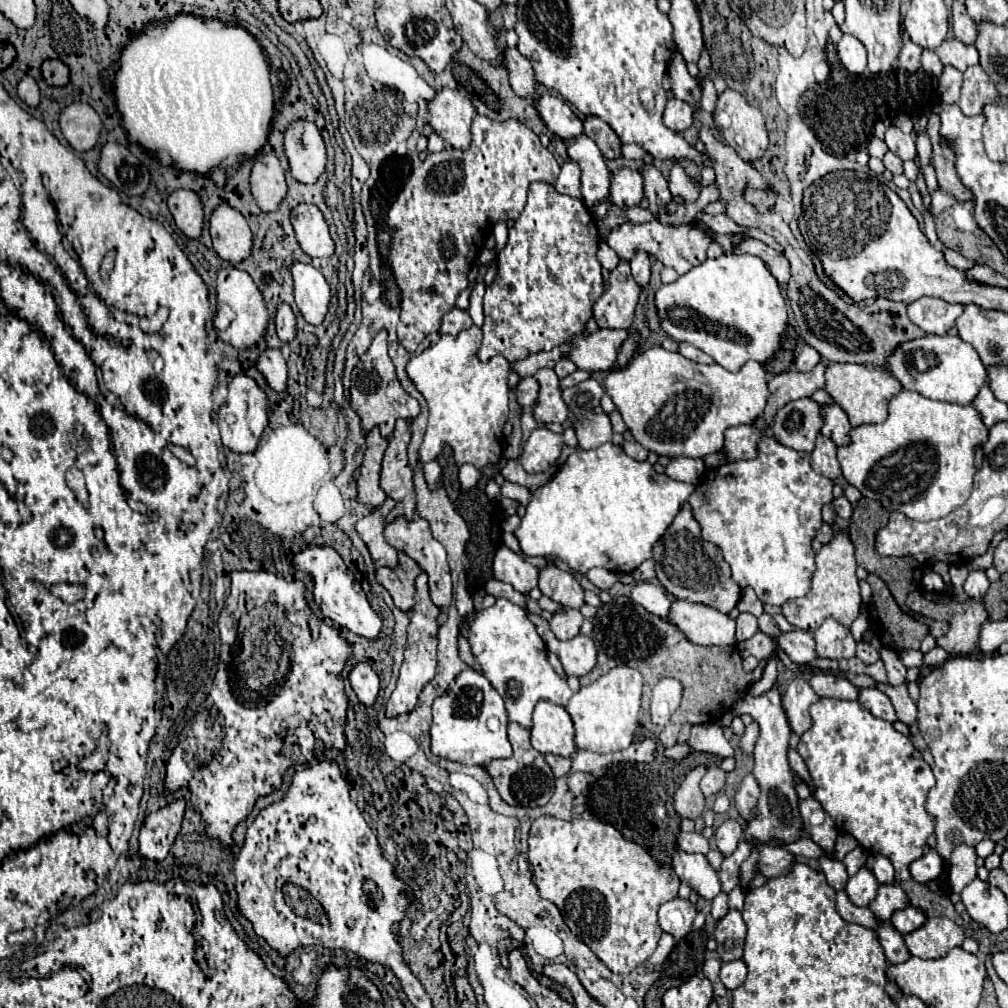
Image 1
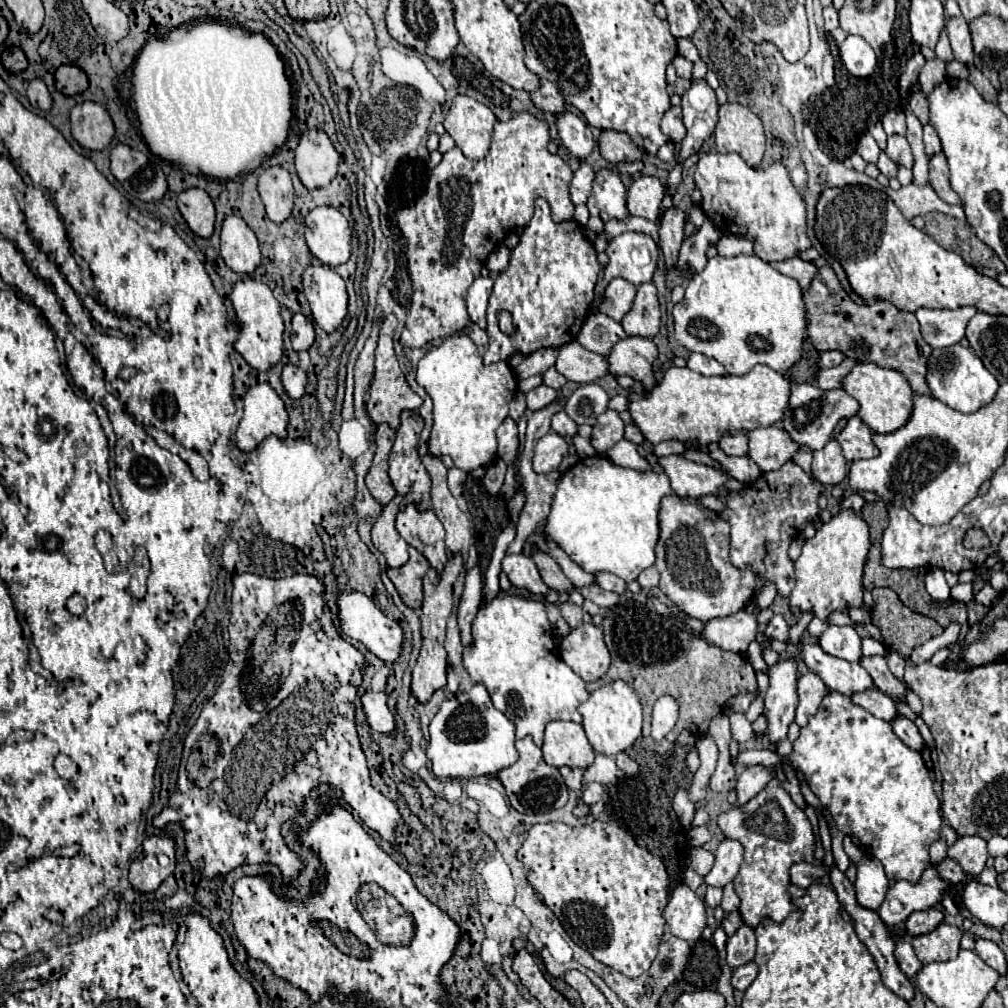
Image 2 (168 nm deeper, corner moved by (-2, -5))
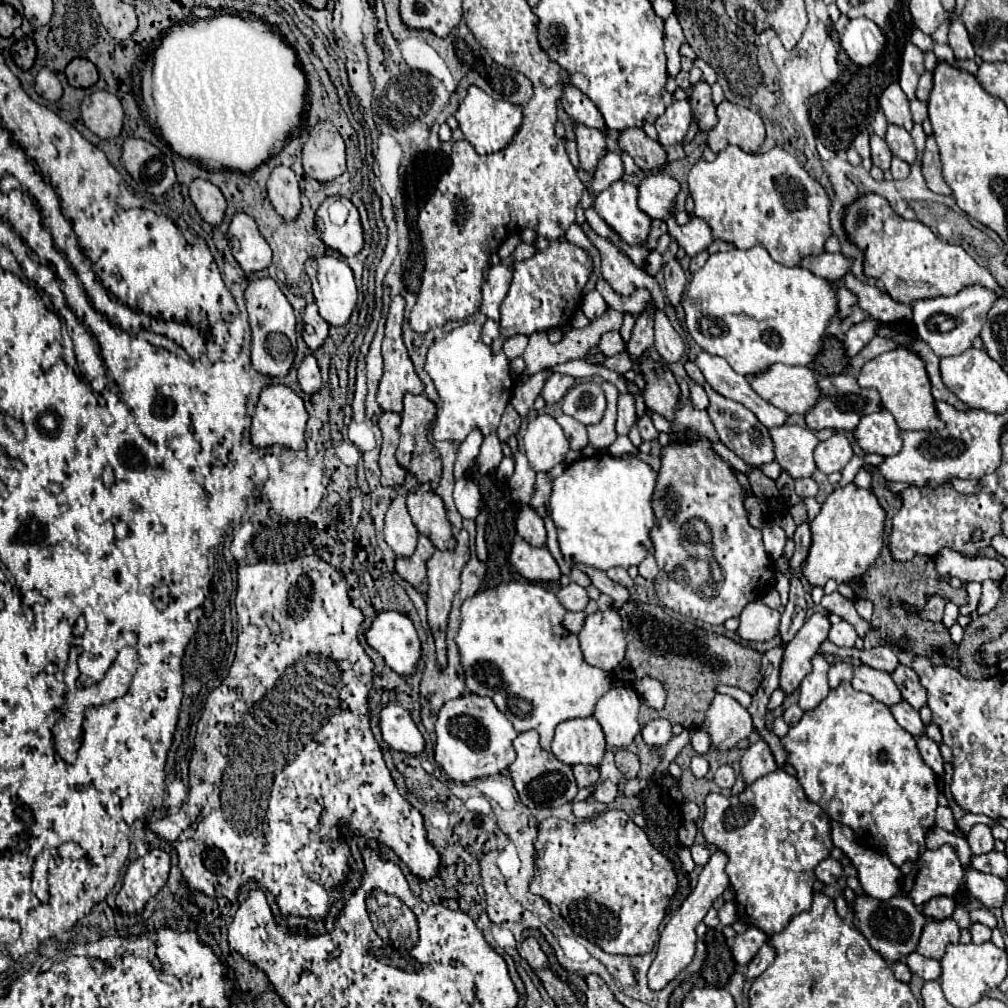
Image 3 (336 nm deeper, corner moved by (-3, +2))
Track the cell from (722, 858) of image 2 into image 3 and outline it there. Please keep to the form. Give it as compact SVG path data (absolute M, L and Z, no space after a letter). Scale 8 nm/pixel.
M716 849L710 857L710 861L706 863L704 871L698 877L698 885L696 889L688 895L688 899L680 905L680 909L674 913L674 917L670 919L670 923L666 925L666 929L660 935L658 941L658 953L656 959L648 971L648 987L650 989L662 989L666 987L666 983L670 983L684 967L690 965L694 951L696 951L696 925L704 919L706 911L712 907L712 901L716 897L720 897L724 893L724 889L728 887L728 873L726 873L726 863L728 863L728 855L722 849Z

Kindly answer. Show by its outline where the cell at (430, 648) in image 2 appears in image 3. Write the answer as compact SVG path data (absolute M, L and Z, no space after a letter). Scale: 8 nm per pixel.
M460 531L456 535L456 549L454 551L434 551L434 555L428 559L428 583L430 583L430 589L426 593L428 625L432 631L434 643L436 643L436 659L438 659L438 665L442 669L446 667L446 641L444 641L446 639L446 621L448 621L452 599L460 587L460 571L468 559L470 559L470 551L468 551L468 533L466 531Z

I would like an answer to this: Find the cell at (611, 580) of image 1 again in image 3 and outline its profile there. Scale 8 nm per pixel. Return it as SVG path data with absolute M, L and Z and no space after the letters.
M612 567L612 569L606 571L606 575L608 575L614 583L620 583L620 585L626 587L626 589L630 589L630 587L634 585L634 581L630 579L630 575L628 575L628 571L626 571L624 567Z

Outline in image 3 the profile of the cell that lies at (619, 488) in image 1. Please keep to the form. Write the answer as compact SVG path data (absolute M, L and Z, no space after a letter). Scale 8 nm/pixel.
M608 453L580 457L554 479L550 513L558 531L560 551L566 561L592 565L596 569L640 565L652 551L650 531L654 527L652 495L658 473L638 457L612 457Z

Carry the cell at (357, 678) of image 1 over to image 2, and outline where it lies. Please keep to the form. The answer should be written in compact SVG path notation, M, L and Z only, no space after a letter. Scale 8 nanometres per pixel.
M365 692L363 698L363 710L367 714L367 722L369 726L385 736L395 734L395 718L391 714L391 710L387 708L387 696L383 692L375 694L375 692Z

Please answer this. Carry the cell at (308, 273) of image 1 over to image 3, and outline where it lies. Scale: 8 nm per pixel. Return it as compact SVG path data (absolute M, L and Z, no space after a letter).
M336 257L306 261L320 317L328 325L344 325L356 305L356 283L352 269Z

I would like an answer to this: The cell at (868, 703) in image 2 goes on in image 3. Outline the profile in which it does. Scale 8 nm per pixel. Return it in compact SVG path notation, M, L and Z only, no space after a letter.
M900 701L896 705L890 705L890 711L894 715L894 719L912 735L920 735L924 733L924 723L918 715L918 711L914 707L910 707L906 701Z

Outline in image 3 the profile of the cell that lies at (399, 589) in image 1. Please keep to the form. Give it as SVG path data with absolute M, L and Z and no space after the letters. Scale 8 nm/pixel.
M418 537L418 547L410 557L398 557L396 559L396 573L408 581L418 593L428 591L428 579L426 579L426 561L432 557L434 545L428 541L428 537Z

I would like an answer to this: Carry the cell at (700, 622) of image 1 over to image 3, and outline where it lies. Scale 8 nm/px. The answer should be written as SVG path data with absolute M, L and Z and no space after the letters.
M760 599L748 603L740 613L740 625L736 633L744 641L768 641L778 635L780 613L766 607Z

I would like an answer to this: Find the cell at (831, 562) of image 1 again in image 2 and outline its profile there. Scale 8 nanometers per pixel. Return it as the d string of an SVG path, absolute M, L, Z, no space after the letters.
M841 508L829 522L817 528L815 536L805 540L801 556L795 560L795 588L791 592L793 612L813 610L817 618L827 620L829 612L861 608L863 604L863 566L871 548L867 522L851 508Z

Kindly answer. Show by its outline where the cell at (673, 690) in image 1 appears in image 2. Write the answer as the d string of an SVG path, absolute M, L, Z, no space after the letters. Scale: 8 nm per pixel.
M661 696L657 702L655 702L655 708L653 708L653 730L651 730L651 738L655 742L661 742L675 726L677 722L677 714L679 714L679 704L675 698L671 696Z

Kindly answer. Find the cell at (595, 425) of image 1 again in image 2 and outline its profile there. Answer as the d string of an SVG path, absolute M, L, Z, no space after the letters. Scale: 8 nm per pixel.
M607 410L605 414L599 416L597 424L593 426L593 438L591 444L595 446L595 450L599 454L607 452L613 444L617 444L623 438L623 420L619 418L619 412L615 410Z

